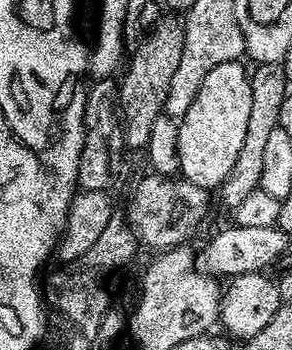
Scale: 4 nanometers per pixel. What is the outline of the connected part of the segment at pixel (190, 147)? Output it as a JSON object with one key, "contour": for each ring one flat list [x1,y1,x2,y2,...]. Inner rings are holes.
{"contour":[[237,60,216,61,214,67,211,68,211,72,207,72,207,76,203,76,203,84,199,84,195,100,191,100,191,108,187,108,185,115,179,119,179,125,177,127,177,151,179,152,179,164,181,165,179,171,180,177,186,178,191,184,202,186,206,192,212,191,212,186,213,189,220,187,221,183,227,180,231,168,235,168,235,160,239,156,239,151,243,148,243,140,247,140,247,120,251,120,252,84,250,82,250,71,245,71,244,68,240,66,241,64,242,63]]}

